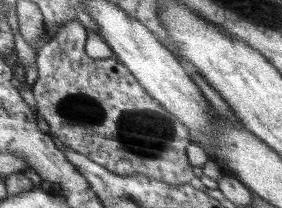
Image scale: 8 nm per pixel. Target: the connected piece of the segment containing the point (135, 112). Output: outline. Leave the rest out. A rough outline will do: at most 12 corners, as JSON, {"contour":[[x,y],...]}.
{"contour":[[79,21],[31,90],[64,148],[118,176],[205,188],[189,127]]}

